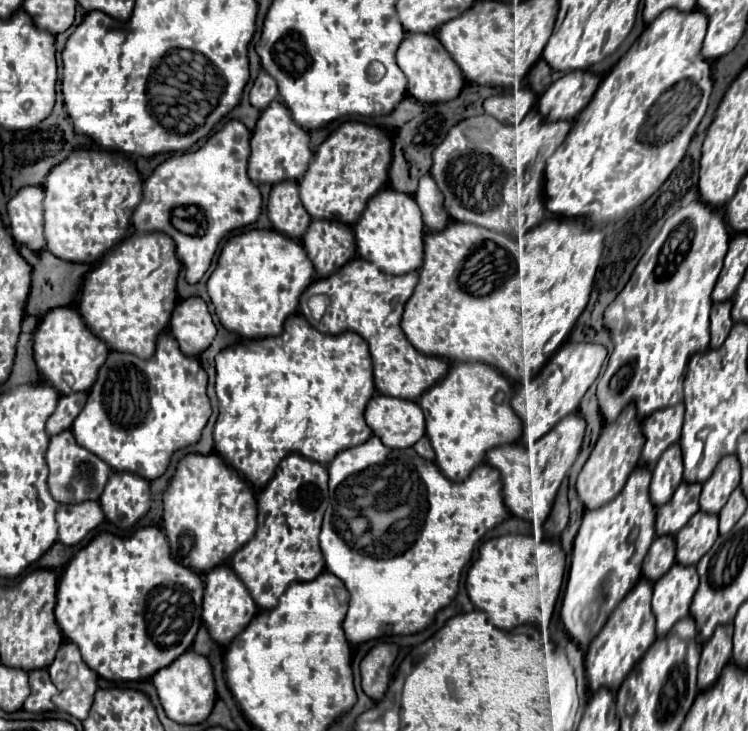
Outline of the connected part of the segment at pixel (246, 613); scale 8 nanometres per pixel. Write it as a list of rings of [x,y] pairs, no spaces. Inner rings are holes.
[[[216,566],[214,570],[210,570],[210,574],[204,576],[204,584],[206,590],[202,620],[208,624],[208,632],[218,644],[228,644],[256,616],[258,606],[250,598],[250,592],[246,590],[244,582],[234,574],[234,570],[230,570],[230,566]]]

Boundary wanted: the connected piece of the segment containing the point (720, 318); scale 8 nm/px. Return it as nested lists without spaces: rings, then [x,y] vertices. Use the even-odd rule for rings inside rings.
[[[716,302],[712,304],[710,312],[710,348],[720,348],[722,342],[726,340],[730,328],[732,328],[732,318],[730,318],[730,308],[732,302]]]

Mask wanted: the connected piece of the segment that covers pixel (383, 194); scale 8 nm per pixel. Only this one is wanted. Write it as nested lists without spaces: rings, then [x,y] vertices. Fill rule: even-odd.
[[[390,186],[378,190],[370,198],[360,220],[354,224],[354,236],[360,258],[376,264],[388,274],[406,274],[422,266],[424,254],[424,222],[412,194],[394,190]]]

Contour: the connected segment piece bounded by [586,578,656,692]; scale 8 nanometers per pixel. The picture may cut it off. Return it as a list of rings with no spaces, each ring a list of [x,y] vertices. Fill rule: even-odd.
[[[640,578],[634,590],[630,590],[630,594],[626,594],[626,598],[616,606],[614,614],[610,614],[606,626],[600,630],[594,642],[590,642],[586,652],[586,678],[592,692],[598,688],[610,688],[616,692],[626,674],[634,668],[634,664],[654,642],[656,632],[654,632],[654,614],[650,610],[650,594],[652,584],[646,578]]]

